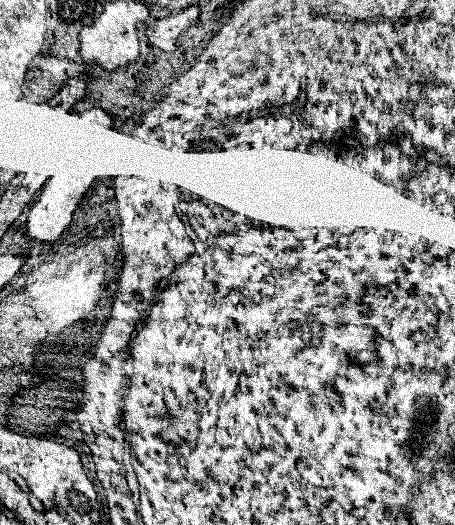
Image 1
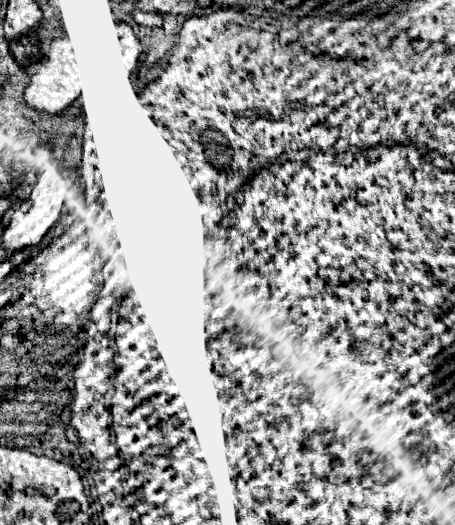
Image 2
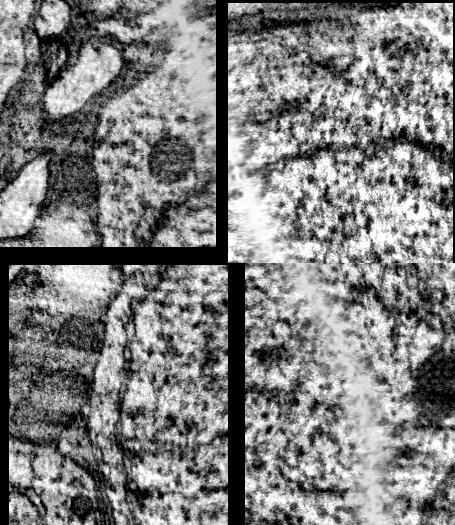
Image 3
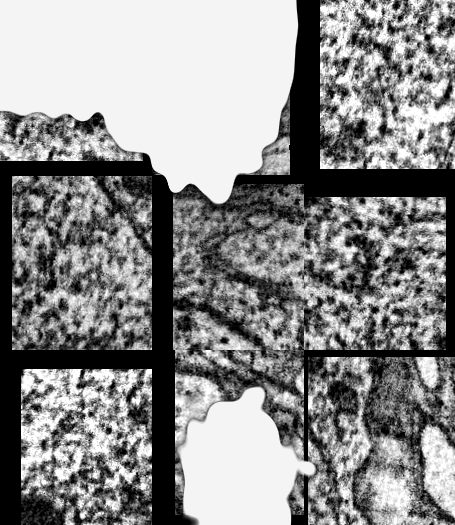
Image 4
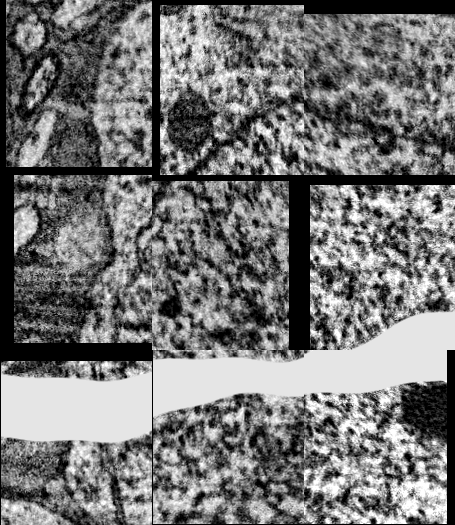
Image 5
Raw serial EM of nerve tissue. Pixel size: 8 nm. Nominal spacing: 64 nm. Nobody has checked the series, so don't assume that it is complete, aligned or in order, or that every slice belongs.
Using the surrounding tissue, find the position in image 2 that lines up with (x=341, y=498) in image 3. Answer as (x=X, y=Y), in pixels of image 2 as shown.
(x=347, y=498)

